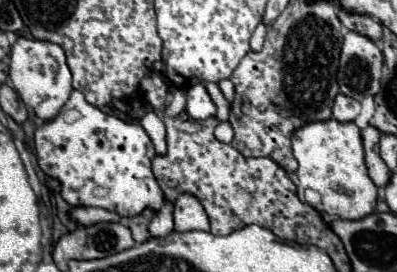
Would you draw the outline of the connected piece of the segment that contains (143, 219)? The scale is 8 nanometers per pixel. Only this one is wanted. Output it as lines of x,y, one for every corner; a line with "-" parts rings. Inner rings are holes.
146,210
146,212
142,212
142,214
138,214
138,216
132,216
132,218
128,220
128,228
132,230
132,236
134,236
136,242
146,242
146,240
150,238
150,234
148,234
150,216
152,216
152,212

